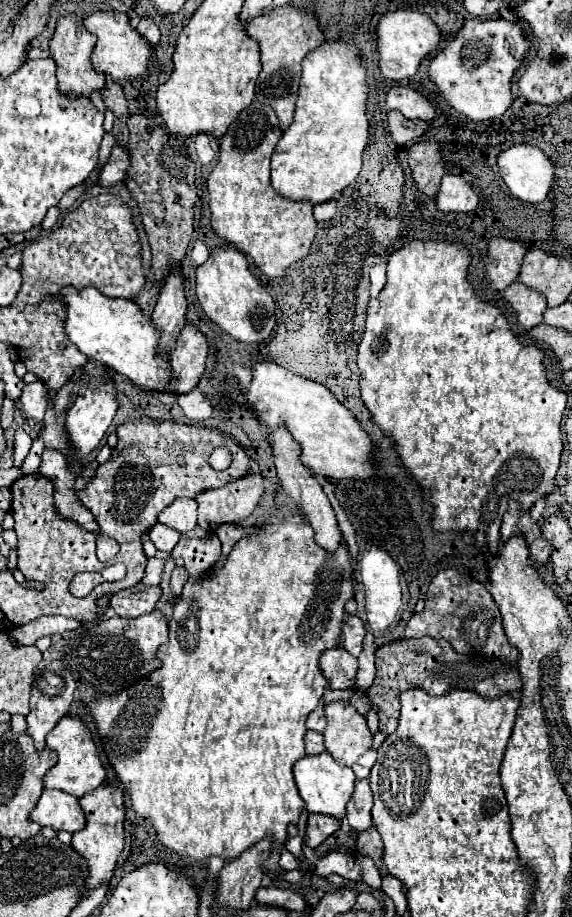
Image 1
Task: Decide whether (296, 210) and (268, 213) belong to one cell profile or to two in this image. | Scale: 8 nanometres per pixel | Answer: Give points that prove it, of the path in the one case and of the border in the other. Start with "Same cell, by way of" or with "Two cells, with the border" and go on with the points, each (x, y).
Same cell, by way of (289, 205)

